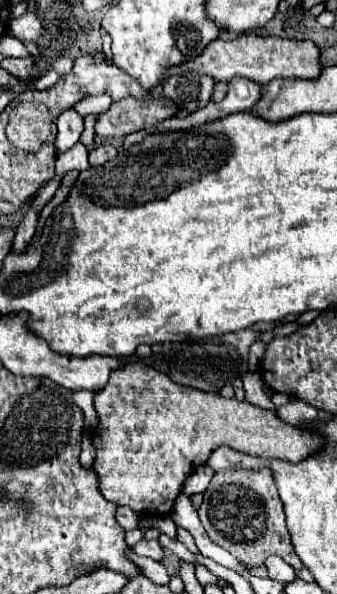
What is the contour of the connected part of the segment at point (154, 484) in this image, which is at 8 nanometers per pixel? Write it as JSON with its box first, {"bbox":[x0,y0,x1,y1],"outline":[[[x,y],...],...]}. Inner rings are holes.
{"bbox":[93,363,321,515],"outline":[[[127,363],[123,369],[113,371],[105,389],[95,395],[95,409],[99,415],[95,434],[100,441],[93,441],[97,451],[93,471],[99,477],[99,491],[107,501],[131,507],[135,513],[169,515],[191,469],[205,465],[209,455],[221,445],[227,445],[251,457],[285,459],[293,463],[303,461],[321,447],[321,439],[315,433],[309,435],[309,431],[301,431],[293,425],[283,423],[269,409],[255,407],[247,401],[237,401],[235,397],[225,399],[215,393],[187,389],[173,383],[167,375],[145,367],[143,363]]]}

